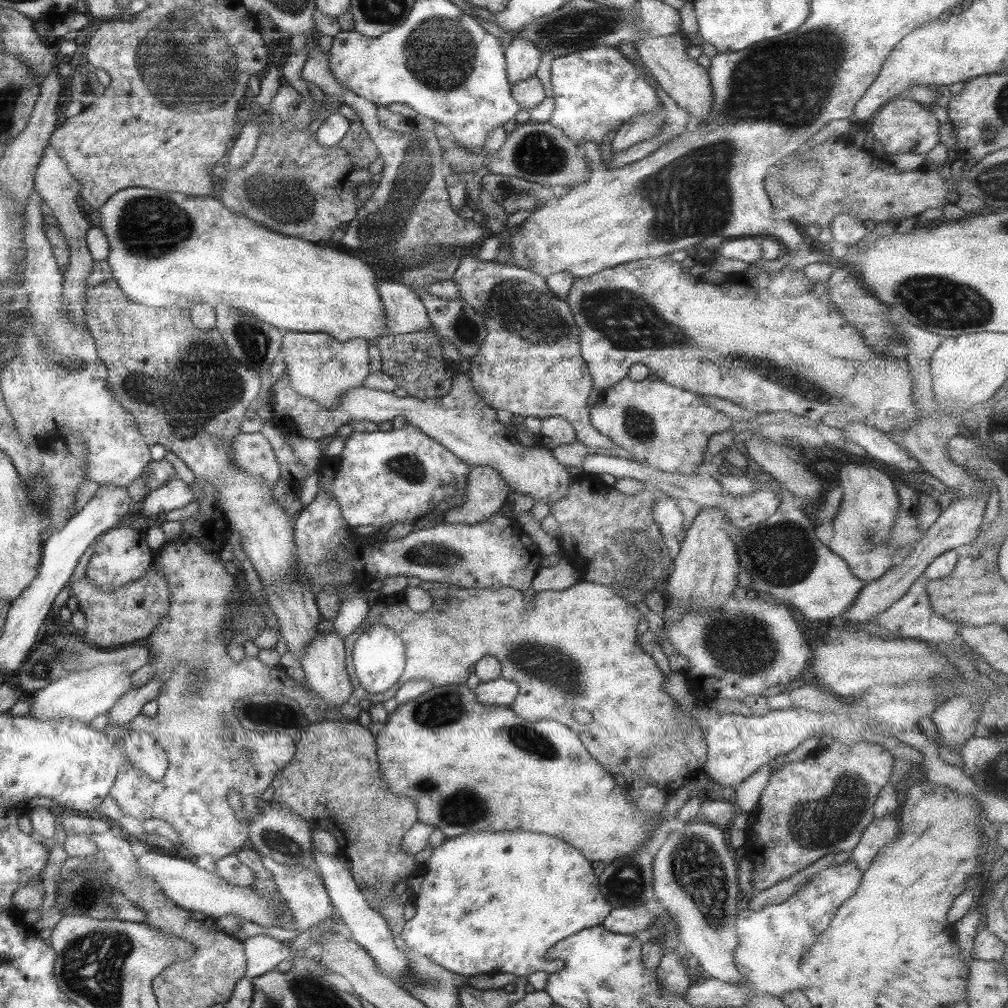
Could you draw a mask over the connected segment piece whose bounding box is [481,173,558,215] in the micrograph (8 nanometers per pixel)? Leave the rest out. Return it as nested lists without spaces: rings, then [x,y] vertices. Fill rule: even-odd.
[[[491,174],[481,180],[482,189],[502,206],[506,215],[525,212],[538,205],[545,205],[558,193],[555,189],[544,188],[536,182],[529,182],[524,178]]]

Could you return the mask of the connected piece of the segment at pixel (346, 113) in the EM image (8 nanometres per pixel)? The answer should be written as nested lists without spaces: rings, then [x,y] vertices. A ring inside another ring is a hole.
[[[342,103],[338,112],[350,122],[348,132],[344,139],[338,143],[338,148],[345,150],[350,156],[353,167],[368,168],[372,162],[379,159],[380,152],[378,152],[372,139],[369,138],[368,132],[353,108]]]

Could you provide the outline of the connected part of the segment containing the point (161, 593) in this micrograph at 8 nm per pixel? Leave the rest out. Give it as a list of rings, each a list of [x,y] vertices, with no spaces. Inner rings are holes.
[[[153,550],[154,563],[146,576],[112,592],[102,592],[87,578],[67,584],[70,596],[76,596],[80,613],[86,620],[83,640],[92,646],[109,647],[147,639],[150,632],[160,624],[169,607],[169,586],[163,574],[155,568],[158,550]]]

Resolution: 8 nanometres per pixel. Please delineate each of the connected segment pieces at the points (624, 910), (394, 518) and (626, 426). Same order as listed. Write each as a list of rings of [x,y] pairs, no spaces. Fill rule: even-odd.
[[[642,906],[616,907],[602,921],[602,926],[614,934],[638,934],[651,928],[654,924],[656,913],[648,911]]]
[[[406,424],[400,429],[388,431],[358,432],[353,430],[345,439],[344,448],[340,456],[340,465],[336,468],[336,475],[326,476],[326,468],[318,468],[317,476],[320,487],[324,487],[333,494],[341,508],[345,522],[354,527],[375,526],[380,532],[385,530],[386,524],[412,524],[424,516],[432,514],[440,507],[444,512],[452,508],[459,508],[465,501],[467,478],[471,467],[456,455],[444,450],[444,446],[432,442],[432,438],[420,432],[412,425]]]
[[[626,376],[604,390],[589,411],[592,427],[630,452],[632,460],[682,476],[694,476],[700,464],[712,462],[713,456],[706,456],[710,436],[731,430],[733,421],[723,412],[706,406],[701,395],[670,385],[660,378],[634,381]]]

